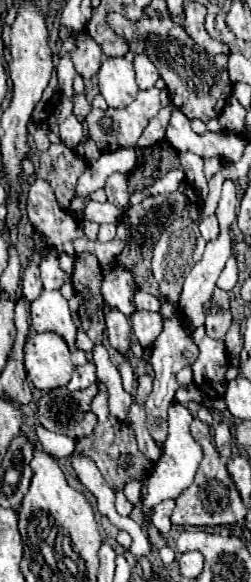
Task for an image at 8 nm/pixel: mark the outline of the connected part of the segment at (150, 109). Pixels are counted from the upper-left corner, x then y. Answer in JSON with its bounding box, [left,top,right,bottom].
[86,88,160,166]

